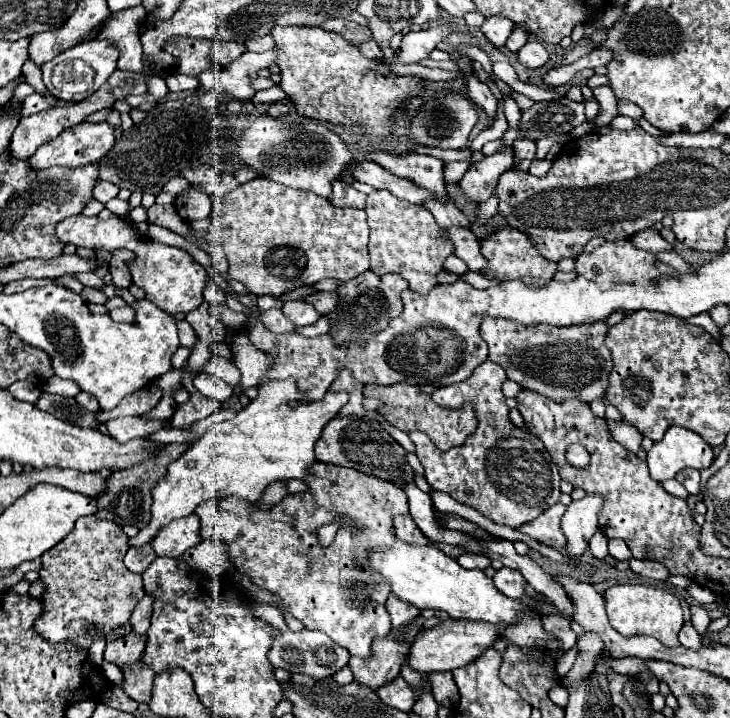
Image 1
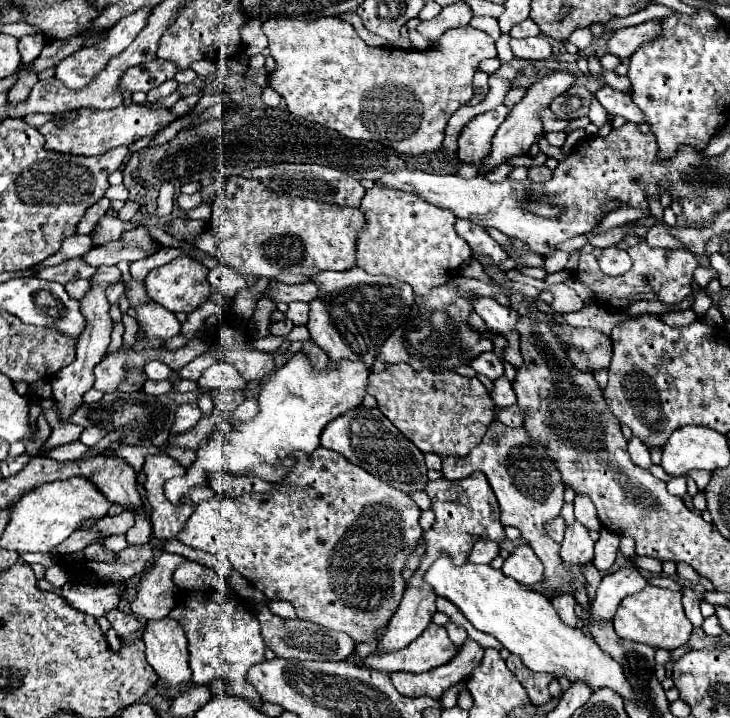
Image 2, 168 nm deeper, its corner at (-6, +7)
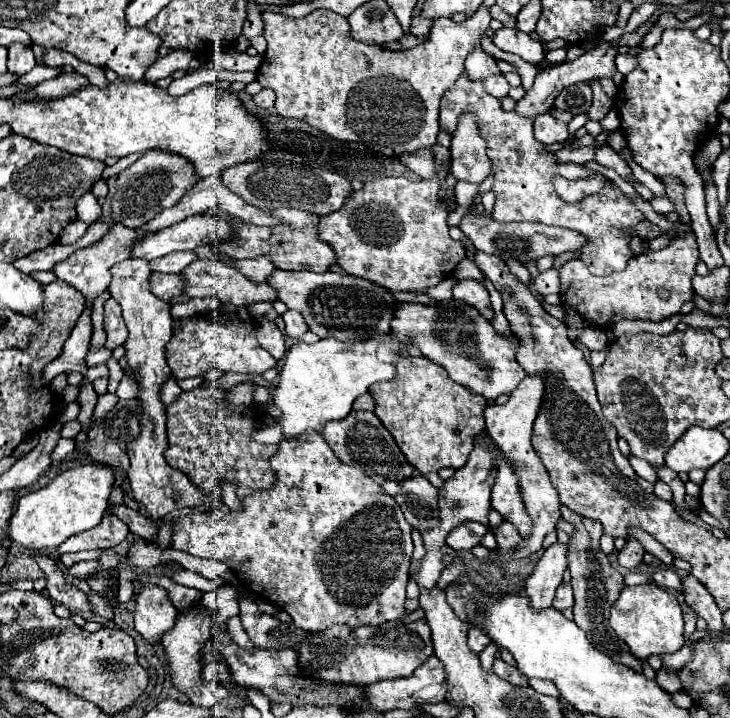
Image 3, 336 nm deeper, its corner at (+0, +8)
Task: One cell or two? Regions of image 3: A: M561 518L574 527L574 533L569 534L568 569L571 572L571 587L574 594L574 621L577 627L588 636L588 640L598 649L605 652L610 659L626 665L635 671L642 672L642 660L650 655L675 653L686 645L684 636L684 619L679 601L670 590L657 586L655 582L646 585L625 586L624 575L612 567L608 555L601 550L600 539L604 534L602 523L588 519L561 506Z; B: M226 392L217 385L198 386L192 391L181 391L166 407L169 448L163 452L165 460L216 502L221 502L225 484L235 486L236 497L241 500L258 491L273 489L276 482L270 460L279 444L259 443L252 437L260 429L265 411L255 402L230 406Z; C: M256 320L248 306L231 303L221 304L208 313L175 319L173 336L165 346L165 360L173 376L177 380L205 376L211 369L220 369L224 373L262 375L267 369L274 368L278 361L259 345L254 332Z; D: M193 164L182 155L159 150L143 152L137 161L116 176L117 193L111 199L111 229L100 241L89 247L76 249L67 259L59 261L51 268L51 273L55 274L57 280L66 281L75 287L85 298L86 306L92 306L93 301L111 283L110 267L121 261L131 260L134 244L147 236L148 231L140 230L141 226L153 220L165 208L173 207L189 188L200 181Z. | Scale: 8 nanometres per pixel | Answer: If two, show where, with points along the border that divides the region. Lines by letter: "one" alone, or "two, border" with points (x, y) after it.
A: two, border (625, 586), (610, 606), (608, 623), (610, 628), (628, 647), (628, 650), (641, 660)
B: one
C: one
D: two, border (113, 224), (120, 222), (129, 228), (139, 229)

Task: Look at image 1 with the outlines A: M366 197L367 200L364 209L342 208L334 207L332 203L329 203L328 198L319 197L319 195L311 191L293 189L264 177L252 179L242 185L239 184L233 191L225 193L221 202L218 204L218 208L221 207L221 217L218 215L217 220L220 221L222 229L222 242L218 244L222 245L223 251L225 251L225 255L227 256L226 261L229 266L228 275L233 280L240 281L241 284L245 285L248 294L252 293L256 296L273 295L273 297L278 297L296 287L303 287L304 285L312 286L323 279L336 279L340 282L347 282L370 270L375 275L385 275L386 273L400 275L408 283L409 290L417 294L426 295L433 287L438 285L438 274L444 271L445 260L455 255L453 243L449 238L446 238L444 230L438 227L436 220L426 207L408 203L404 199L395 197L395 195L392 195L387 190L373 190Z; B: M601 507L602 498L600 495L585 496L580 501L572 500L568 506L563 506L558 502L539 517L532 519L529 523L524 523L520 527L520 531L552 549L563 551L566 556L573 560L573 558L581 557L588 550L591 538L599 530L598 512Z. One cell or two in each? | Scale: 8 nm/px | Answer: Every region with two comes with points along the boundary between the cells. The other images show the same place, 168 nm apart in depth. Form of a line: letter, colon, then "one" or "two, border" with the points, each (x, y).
A: two, border (364, 209), (369, 229), (367, 253), (370, 269)
B: two, border (566, 506), (559, 523), (560, 531), (565, 540), (563, 550)

